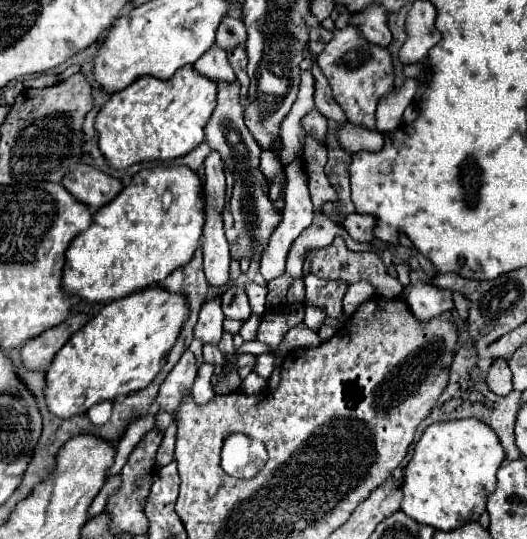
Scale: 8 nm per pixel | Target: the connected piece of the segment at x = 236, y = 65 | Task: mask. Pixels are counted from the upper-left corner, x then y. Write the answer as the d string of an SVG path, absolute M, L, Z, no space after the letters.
M238 46L238 48L232 48L228 50L228 60L236 72L236 78L240 82L240 104L246 112L248 104L250 104L250 98L248 98L248 86L250 86L250 78L246 74L246 66L248 66L248 56L246 56L246 50L244 46Z

